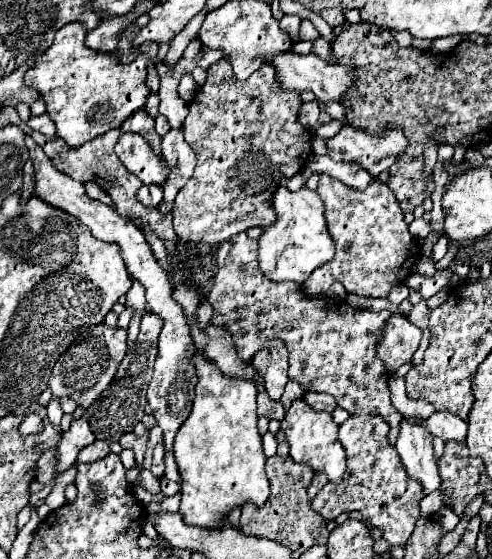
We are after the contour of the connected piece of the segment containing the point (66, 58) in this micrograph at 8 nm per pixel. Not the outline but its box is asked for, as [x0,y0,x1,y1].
[25,21,147,147]

